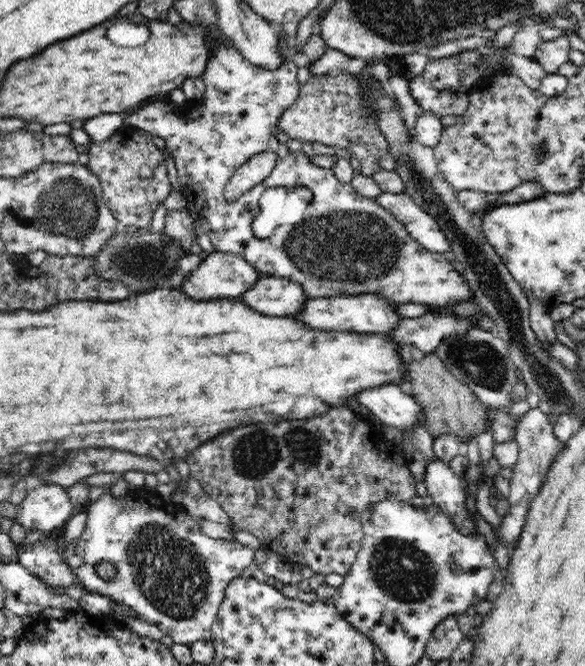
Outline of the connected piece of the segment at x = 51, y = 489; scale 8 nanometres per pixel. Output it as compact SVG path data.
M56 484L38 486L16 506L14 521L25 531L50 532L66 524L73 508L66 488Z

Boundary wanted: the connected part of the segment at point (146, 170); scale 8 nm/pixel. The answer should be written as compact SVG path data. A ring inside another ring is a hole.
M122 125L104 141L89 145L89 168L101 180L102 196L113 218L123 225L145 229L152 222L154 210L166 200L172 186L168 179L165 155L153 144L148 132Z

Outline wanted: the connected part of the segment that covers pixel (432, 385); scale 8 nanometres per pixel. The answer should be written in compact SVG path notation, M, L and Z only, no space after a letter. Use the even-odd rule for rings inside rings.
M430 353L424 354L420 362L413 360L410 363L410 382L412 395L424 411L424 426L433 437L455 435L455 438L467 444L472 436L477 437L489 430L492 420L488 417L488 406L482 404L480 397L469 385L458 380L438 356Z

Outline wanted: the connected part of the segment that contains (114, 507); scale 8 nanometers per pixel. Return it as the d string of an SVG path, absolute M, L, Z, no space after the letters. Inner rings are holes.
M144 486L132 489L119 499L108 493L89 504L86 528L76 542L74 555L84 561L76 569L82 588L104 595L114 603L130 605L142 621L158 626L163 634L173 638L174 643L191 645L197 640L211 638L211 629L230 580L244 576L242 572L253 563L255 552L236 540L228 542L209 538L182 505L161 498L156 491ZM102 563L112 568L110 577L100 576Z

